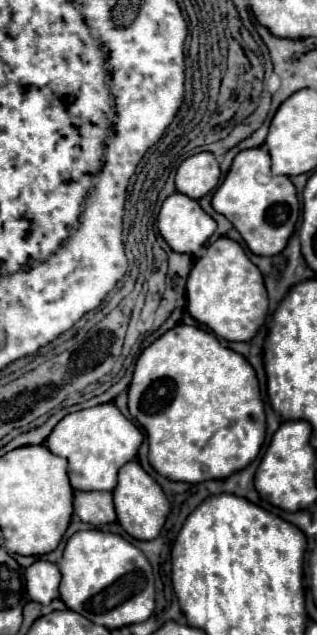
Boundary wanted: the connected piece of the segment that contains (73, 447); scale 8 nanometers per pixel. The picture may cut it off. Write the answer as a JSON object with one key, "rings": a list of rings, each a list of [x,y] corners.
{"rings":[[[107,402],[67,414],[53,428],[45,440],[45,446],[53,454],[69,460],[69,480],[75,490],[113,490],[119,468],[137,456],[141,442],[141,430],[129,418],[125,418],[113,402]]]}

